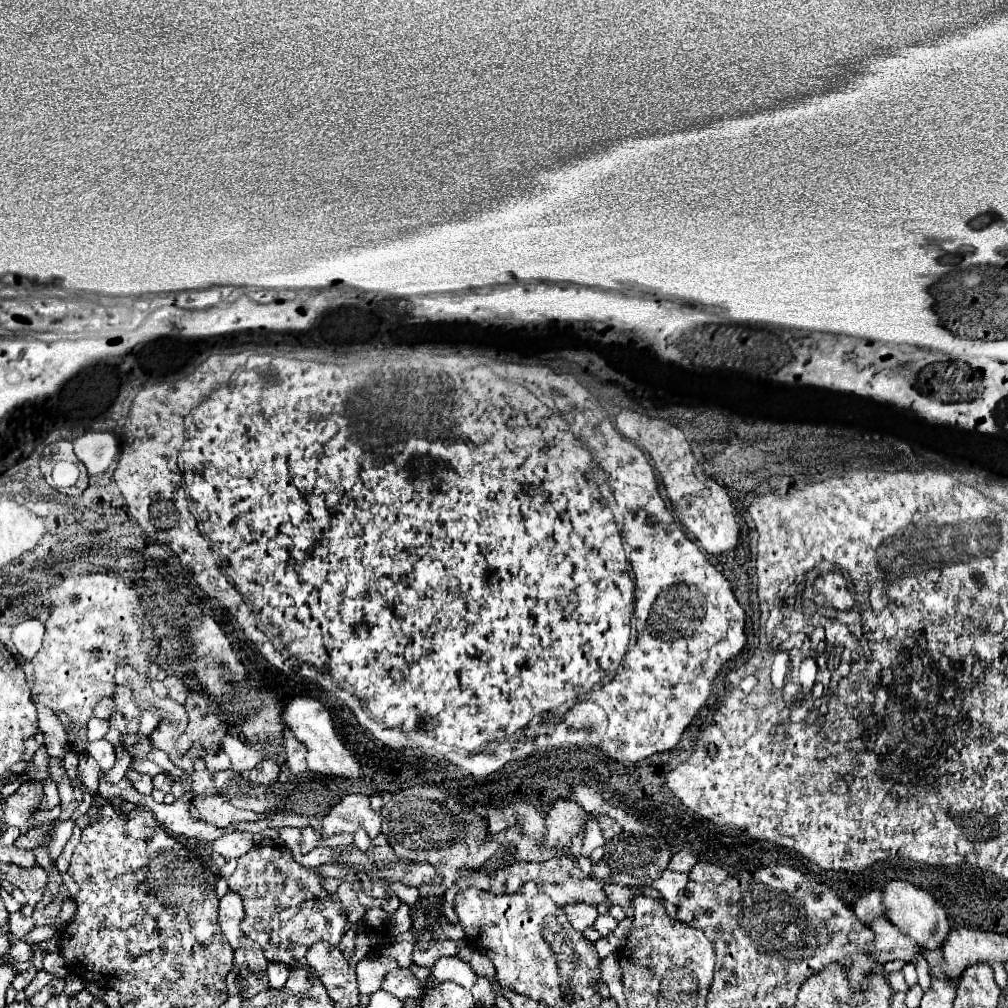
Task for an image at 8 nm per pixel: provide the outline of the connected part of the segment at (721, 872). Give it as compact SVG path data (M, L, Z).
M698 862L689 873L689 879L692 881L718 882L718 884L722 884L730 876L732 874L728 870L724 870L722 866L708 864L708 862Z

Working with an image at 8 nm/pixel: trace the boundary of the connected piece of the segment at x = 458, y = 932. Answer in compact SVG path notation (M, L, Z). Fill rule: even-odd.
M442 916L442 929L446 934L446 937L450 938L450 940L454 942L463 941L466 937L466 934L460 924L452 925L444 916Z

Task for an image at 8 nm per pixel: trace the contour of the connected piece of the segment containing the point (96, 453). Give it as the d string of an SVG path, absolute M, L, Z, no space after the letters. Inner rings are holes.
M86 432L74 440L74 452L90 476L102 474L116 460L120 440L110 432Z

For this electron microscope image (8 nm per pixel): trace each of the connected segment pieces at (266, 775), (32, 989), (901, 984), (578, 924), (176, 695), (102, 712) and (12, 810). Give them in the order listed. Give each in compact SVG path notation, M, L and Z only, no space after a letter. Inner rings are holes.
M264 760L250 772L244 772L243 777L248 780L256 780L262 784L271 784L278 779L279 767L272 760Z
M41 970L37 973L34 980L24 990L26 997L31 999L38 991L40 991L45 985L47 985L55 976L45 970Z
M890 972L890 974L886 976L886 982L890 984L890 988L892 988L892 990L902 990L902 992L906 992L906 990L908 990L908 984L906 984L906 980L904 980L902 972Z
M584 902L568 904L568 906L564 906L564 912L566 912L570 924L572 924L578 932L584 932L586 928L592 928L592 926L594 926L594 920L596 920L596 916L598 916L596 906L590 906L590 904L584 904Z
M166 676L164 684L166 684L166 688L168 688L168 692L170 692L168 696L170 696L172 700L176 700L178 704L184 704L184 702L186 702L188 688L186 688L178 678L174 678L174 676Z
M114 694L114 696L108 696L108 698L102 698L102 700L96 704L92 716L94 716L94 718L108 718L108 714L114 712L114 706L116 706L116 694Z
M26 782L22 784L4 804L6 824L16 826L22 834L28 832L28 816L36 810L42 798L42 784L40 782Z

